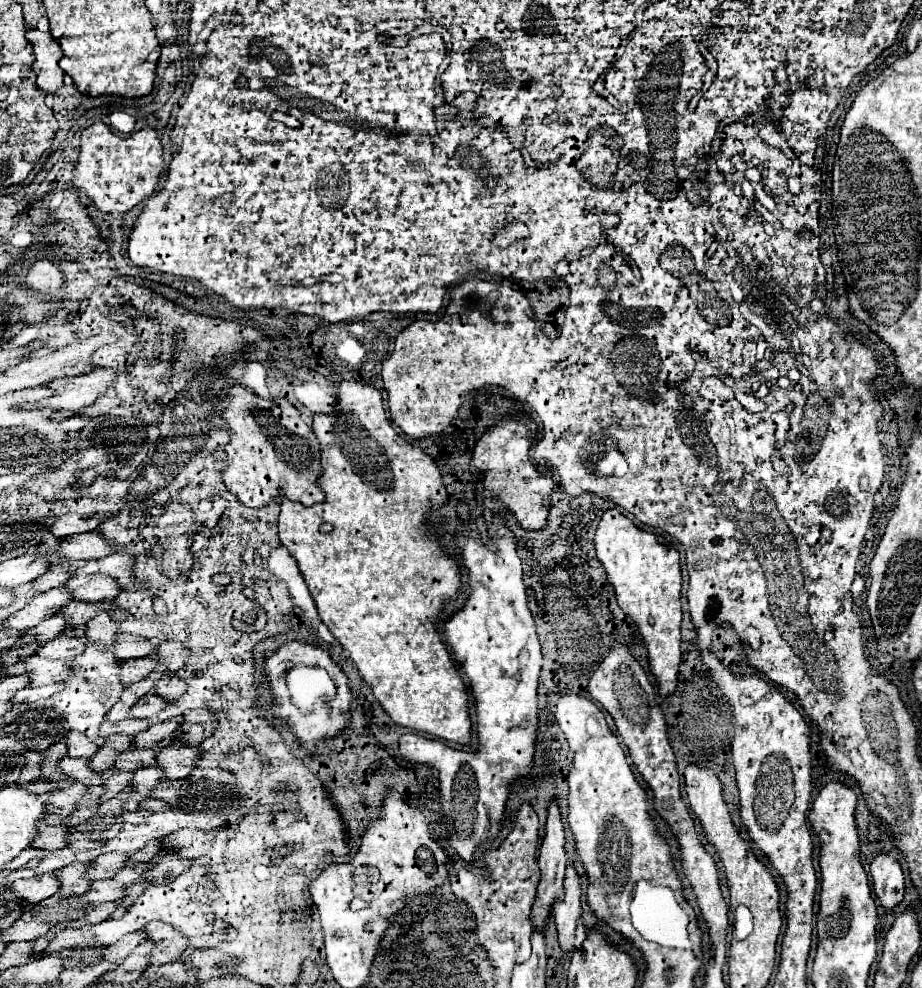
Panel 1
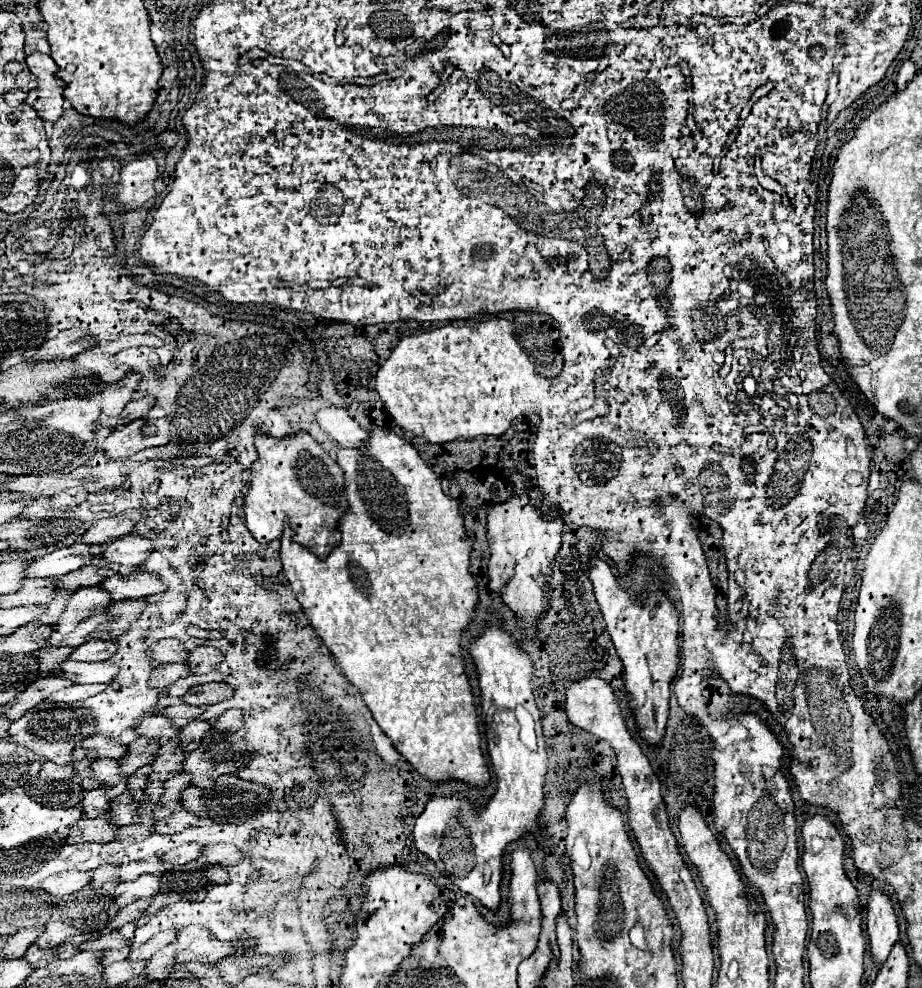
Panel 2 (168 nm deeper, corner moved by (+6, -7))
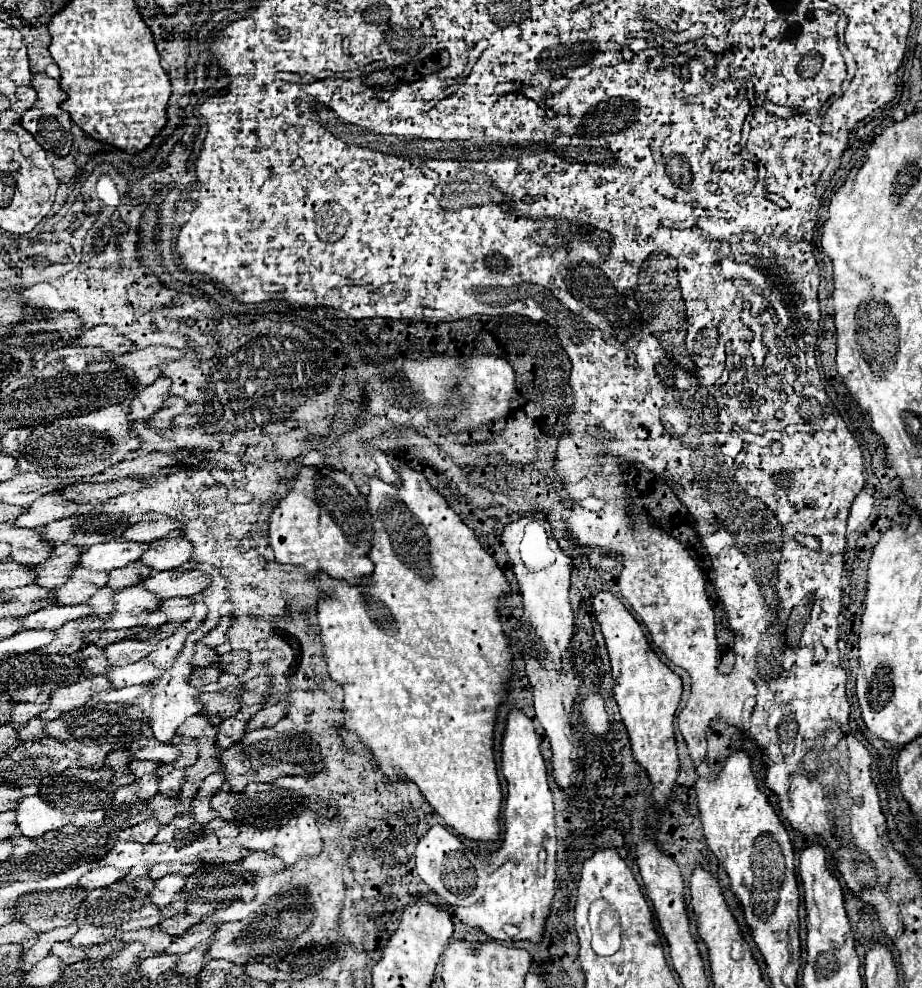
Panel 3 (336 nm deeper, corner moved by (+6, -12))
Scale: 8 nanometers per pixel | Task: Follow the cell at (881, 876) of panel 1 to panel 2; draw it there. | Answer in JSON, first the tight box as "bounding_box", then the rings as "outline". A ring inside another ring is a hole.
{"bounding_box":[867,890,899,964],"outline":[[[871,890],[867,900],[867,934],[875,962],[883,964],[891,946],[899,940],[899,930],[893,900],[881,890]]]}

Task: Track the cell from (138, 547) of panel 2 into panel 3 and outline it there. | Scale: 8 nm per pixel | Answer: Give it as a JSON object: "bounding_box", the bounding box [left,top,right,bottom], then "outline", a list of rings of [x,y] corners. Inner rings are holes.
{"bounding_box":[139,533,193,571],"outline":[[[177,533],[173,537],[153,541],[153,547],[145,551],[139,561],[153,569],[165,571],[187,565],[191,561],[191,555],[193,555],[193,545],[187,541],[187,537]]]}

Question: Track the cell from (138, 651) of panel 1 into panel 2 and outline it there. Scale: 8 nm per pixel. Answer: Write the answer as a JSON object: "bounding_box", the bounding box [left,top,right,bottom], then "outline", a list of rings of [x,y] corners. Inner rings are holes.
{"bounding_box":[149,640,187,664],"outline":[[[157,640],[149,648],[149,658],[155,660],[157,664],[167,664],[167,662],[185,662],[187,650],[179,640]]]}

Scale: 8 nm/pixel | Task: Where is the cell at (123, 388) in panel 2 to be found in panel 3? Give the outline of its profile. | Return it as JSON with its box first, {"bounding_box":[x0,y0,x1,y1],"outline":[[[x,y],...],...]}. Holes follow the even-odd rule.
{"bounding_box":[129,377,171,421],"outline":[[[161,377],[159,381],[155,381],[153,385],[145,387],[139,395],[139,399],[133,399],[131,403],[131,413],[129,417],[133,421],[147,421],[153,413],[157,413],[163,403],[171,397],[169,393],[171,389],[171,379],[169,377]]]}

